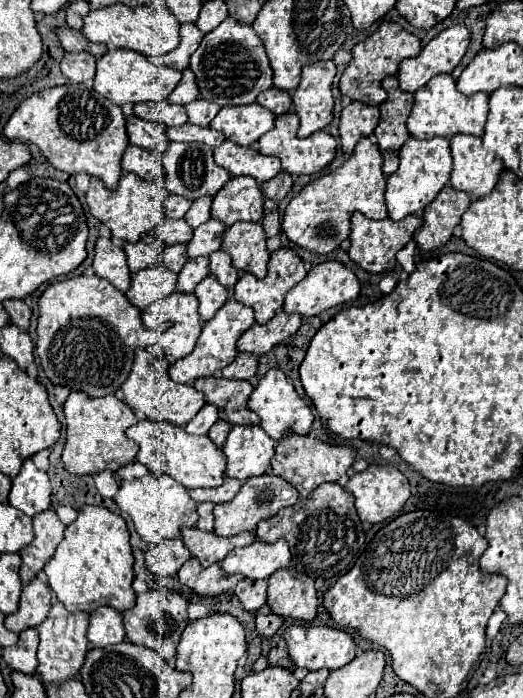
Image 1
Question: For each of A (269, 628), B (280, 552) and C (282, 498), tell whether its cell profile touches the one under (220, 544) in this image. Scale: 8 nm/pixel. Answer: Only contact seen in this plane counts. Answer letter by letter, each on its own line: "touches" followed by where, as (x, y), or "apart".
A: apart
B: touches (237, 548)
C: touches (232, 535)

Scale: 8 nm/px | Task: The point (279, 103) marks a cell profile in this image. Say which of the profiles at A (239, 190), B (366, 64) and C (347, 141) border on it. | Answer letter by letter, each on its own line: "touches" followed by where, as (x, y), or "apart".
A: apart
B: apart
C: apart

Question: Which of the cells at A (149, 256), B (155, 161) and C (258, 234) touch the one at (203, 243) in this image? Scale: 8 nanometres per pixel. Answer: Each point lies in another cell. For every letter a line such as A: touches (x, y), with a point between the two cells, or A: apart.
A: apart
B: apart
C: touches (221, 237)

